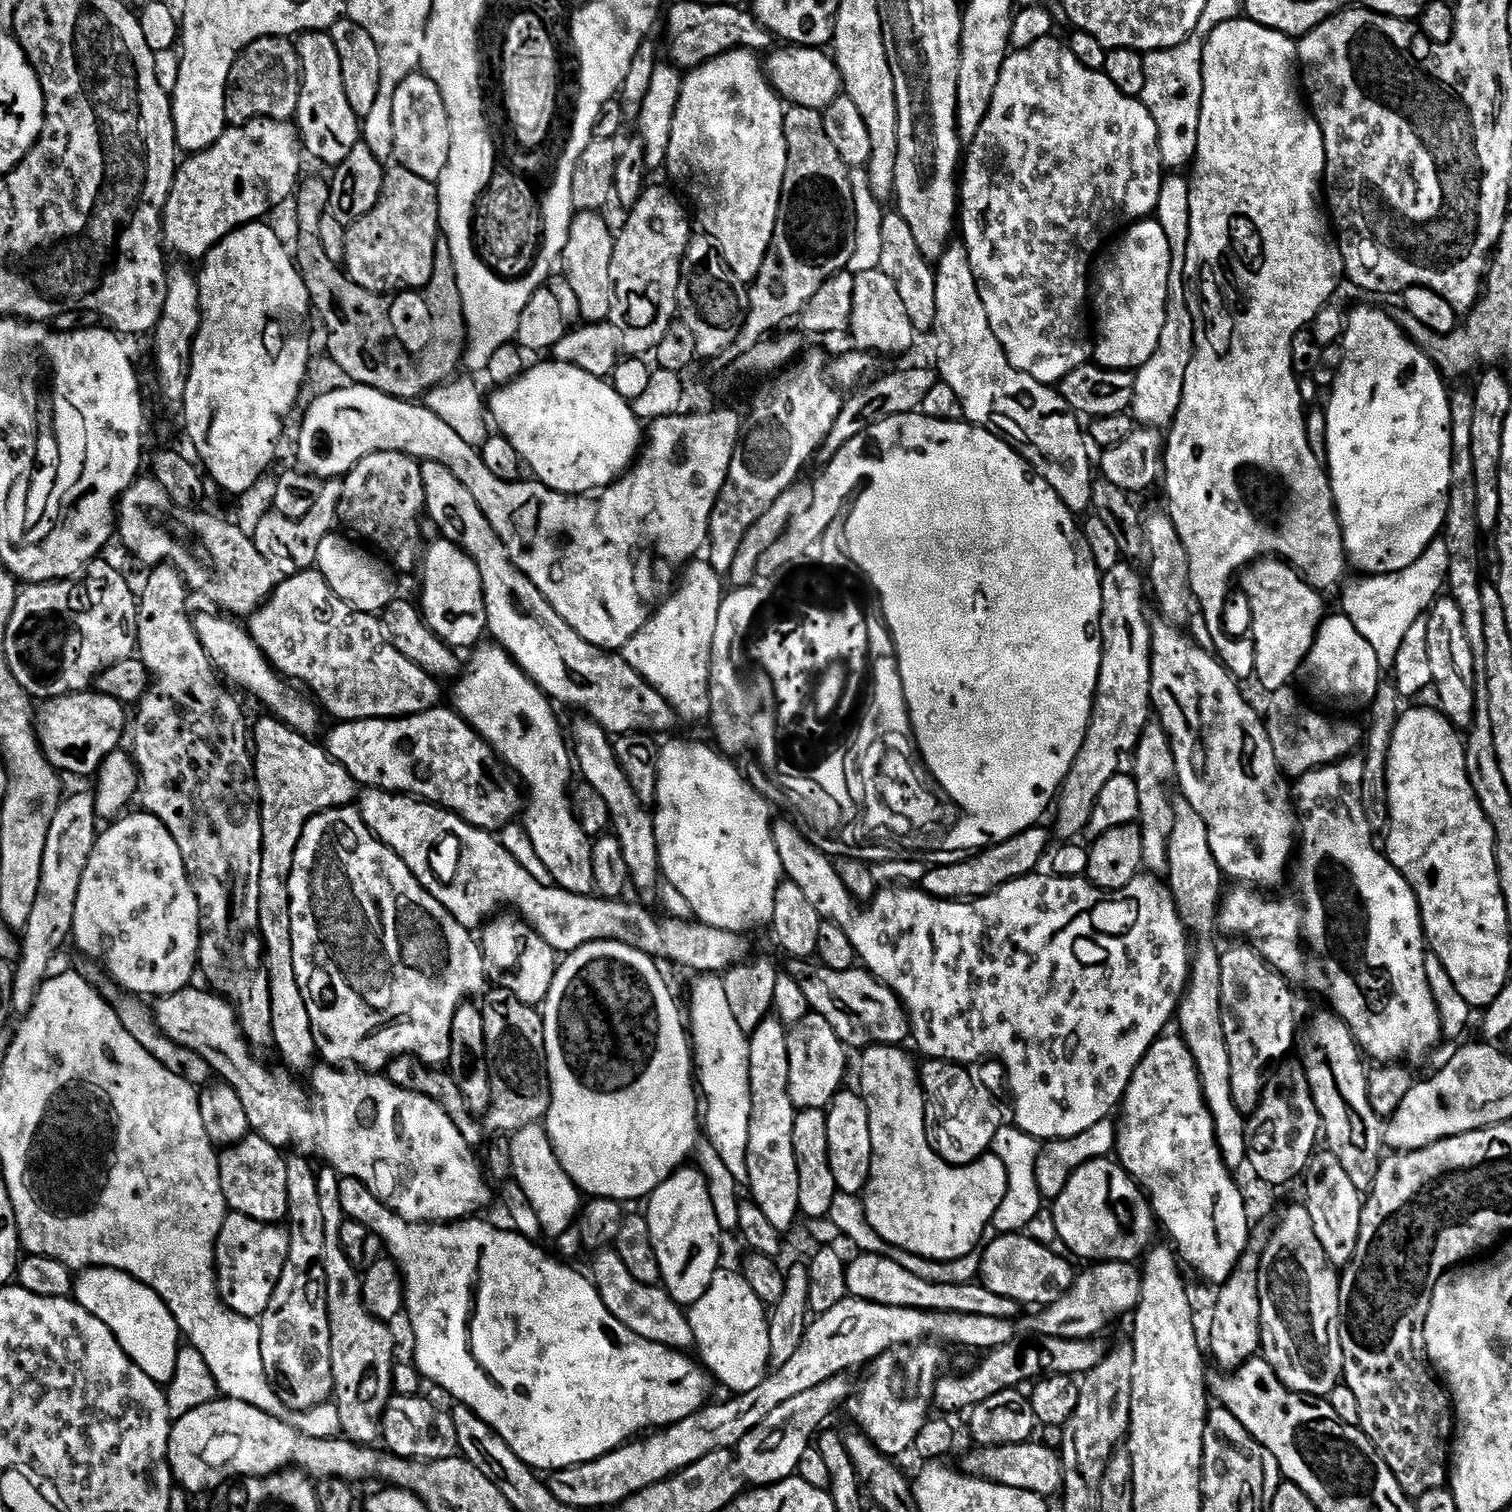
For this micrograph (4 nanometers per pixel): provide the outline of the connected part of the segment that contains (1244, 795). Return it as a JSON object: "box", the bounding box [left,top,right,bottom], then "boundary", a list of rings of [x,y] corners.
{"box":[1152,618,1298,890],"boundary":[[[1162,618],[1152,624],[1152,708],[1155,715],[1156,712],[1160,715],[1157,716],[1158,722],[1172,740],[1176,780],[1184,791],[1181,792],[1183,799],[1198,810],[1198,818],[1202,818],[1206,834],[1210,834],[1210,850],[1221,873],[1227,879],[1229,876],[1236,880],[1232,882],[1237,885],[1269,890],[1282,883],[1287,872],[1289,875],[1290,861],[1298,844],[1294,792],[1274,758],[1274,746],[1270,746],[1265,717],[1261,713],[1259,716],[1248,705],[1247,698],[1240,693],[1241,685],[1236,677],[1224,669],[1219,659],[1207,647],[1199,648],[1184,634]]]}

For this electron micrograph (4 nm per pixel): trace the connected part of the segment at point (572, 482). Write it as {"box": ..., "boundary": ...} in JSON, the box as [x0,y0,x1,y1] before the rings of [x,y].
{"box":[490,362,642,496],"boundary":[[[547,362],[548,364],[536,364],[525,370],[521,376],[512,384],[506,384],[495,389],[496,393],[490,396],[490,416],[498,427],[499,435],[509,440],[510,445],[520,455],[521,460],[530,462],[531,468],[534,470],[536,480],[546,485],[550,490],[561,492],[567,496],[587,496],[589,494],[599,493],[608,485],[615,482],[619,477],[623,476],[629,468],[632,467],[637,459],[638,453],[642,448],[642,421],[633,412],[633,405],[629,401],[623,400],[621,396],[612,389],[611,383],[607,379],[595,376],[594,374],[586,374],[586,370],[578,370],[578,366],[570,366],[569,364],[557,364],[555,362]]]}

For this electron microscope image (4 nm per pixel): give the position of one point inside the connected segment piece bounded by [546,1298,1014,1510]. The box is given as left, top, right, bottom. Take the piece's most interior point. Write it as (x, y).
(856, 1332)

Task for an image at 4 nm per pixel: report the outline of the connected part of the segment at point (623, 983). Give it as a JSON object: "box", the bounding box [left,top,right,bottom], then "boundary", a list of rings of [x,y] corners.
{"box":[542,940,742,1233],"boundary":[[[595,940],[578,950],[567,953],[559,961],[554,982],[550,986],[550,994],[542,1005],[544,1017],[544,1056],[548,1060],[548,1084],[552,1088],[552,1097],[548,1106],[548,1115],[544,1117],[542,1125],[548,1133],[549,1142],[553,1146],[553,1152],[561,1163],[562,1170],[580,1189],[581,1193],[589,1197],[610,1198],[621,1202],[628,1200],[640,1200],[652,1195],[652,1192],[670,1174],[674,1174],[680,1168],[689,1163],[688,1160],[696,1152],[695,1163],[700,1173],[708,1180],[710,1190],[710,1202],[714,1202],[714,1214],[718,1214],[718,1222],[725,1233],[735,1233],[739,1226],[740,1205],[742,1196],[736,1193],[738,1183],[734,1176],[726,1170],[722,1159],[718,1158],[718,1152],[710,1143],[702,1142],[702,1112],[698,1107],[698,1084],[694,1079],[693,1047],[690,1043],[690,1032],[686,1027],[686,1016],[676,1005],[664,976],[660,973],[661,965],[653,957],[646,955],[642,950],[634,946],[626,946],[617,940]]]}

